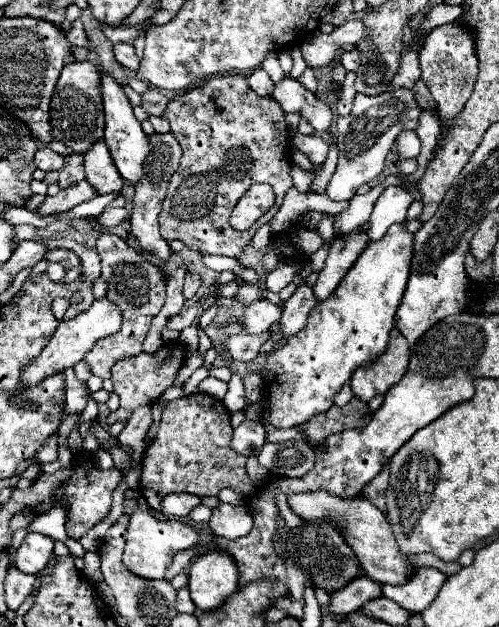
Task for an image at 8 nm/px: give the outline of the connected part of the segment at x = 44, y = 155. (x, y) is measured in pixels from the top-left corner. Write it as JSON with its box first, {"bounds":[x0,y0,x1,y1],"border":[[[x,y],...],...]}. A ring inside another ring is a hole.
{"bounds":[35,148,65,172],"border":[[[41,148],[37,154],[35,154],[35,166],[49,172],[49,170],[61,170],[65,166],[65,158],[49,148]]]}

